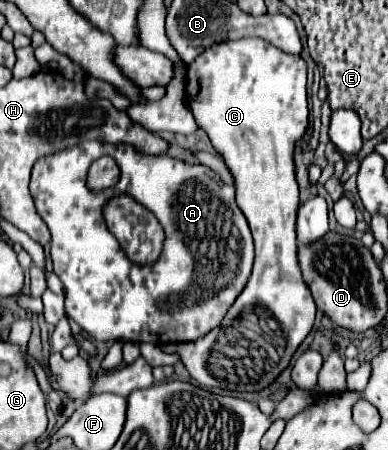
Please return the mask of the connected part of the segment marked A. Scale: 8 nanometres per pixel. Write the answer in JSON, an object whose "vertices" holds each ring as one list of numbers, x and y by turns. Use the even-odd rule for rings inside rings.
{"vertices":[[89,140,71,150,61,150,57,154,49,154,39,158,33,166,31,174,31,196,35,200,37,212,45,218,51,230,51,260,53,272,61,278,65,286,65,312,71,320,75,320,91,338,99,342,193,342,213,328,217,328,237,296,243,292,253,266,253,238,247,226,247,220,239,206,235,204,235,190,229,184,215,180,209,174,209,168,203,164,189,164,167,154,163,156,147,156,131,148,129,144,109,144],[101,154,111,156,121,168,119,182,103,192,91,192,85,184,87,170,93,160,101,158],[117,194,129,194,139,204,155,214,165,230,163,254,155,264,139,266,131,262,117,238,109,232,103,206]]}

